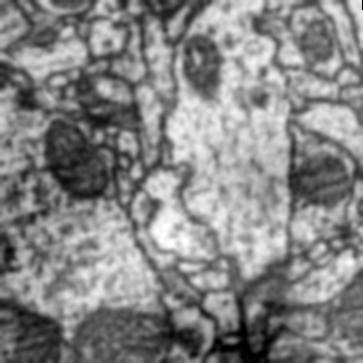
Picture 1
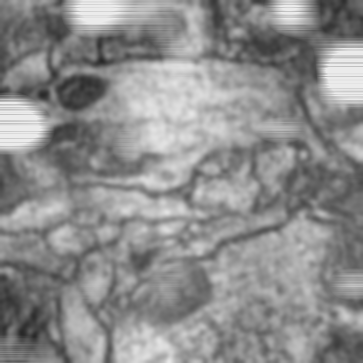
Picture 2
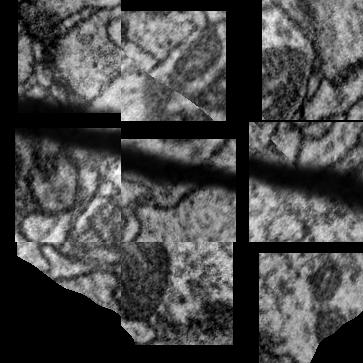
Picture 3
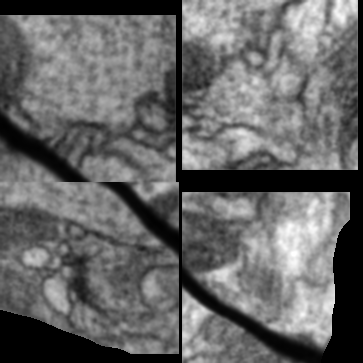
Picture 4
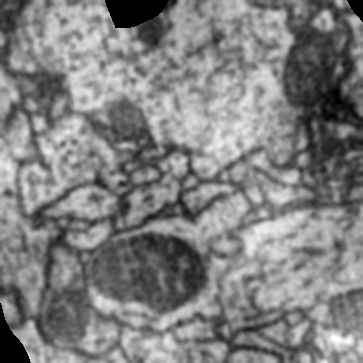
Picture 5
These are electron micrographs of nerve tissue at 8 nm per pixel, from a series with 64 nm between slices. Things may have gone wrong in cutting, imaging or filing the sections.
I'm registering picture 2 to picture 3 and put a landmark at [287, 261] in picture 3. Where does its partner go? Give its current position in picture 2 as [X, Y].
[261, 337]

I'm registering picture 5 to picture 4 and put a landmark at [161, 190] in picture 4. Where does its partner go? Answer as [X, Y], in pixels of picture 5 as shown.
[167, 232]

